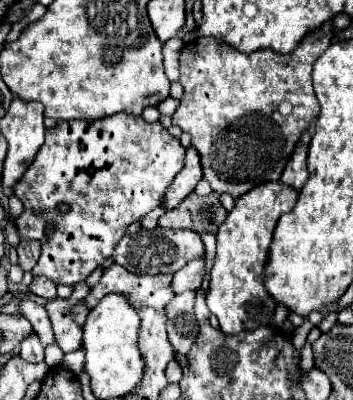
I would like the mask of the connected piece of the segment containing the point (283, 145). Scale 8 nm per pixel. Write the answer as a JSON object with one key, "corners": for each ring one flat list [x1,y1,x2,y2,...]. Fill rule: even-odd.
{"corners":[[323,23,317,31,309,33,295,51,287,55,279,55,273,49,241,53,235,47,217,41,215,37,201,37,183,47,179,57,179,83,183,85,185,93,177,111,173,113,173,125,179,125,185,133,191,135,193,147,201,157,203,177,209,181,215,193,229,193,237,199,261,183,279,181,301,133,319,113,317,97,311,83,311,67,331,45,331,37,333,25],[285,103,291,107,289,113,281,111,281,105]]}

